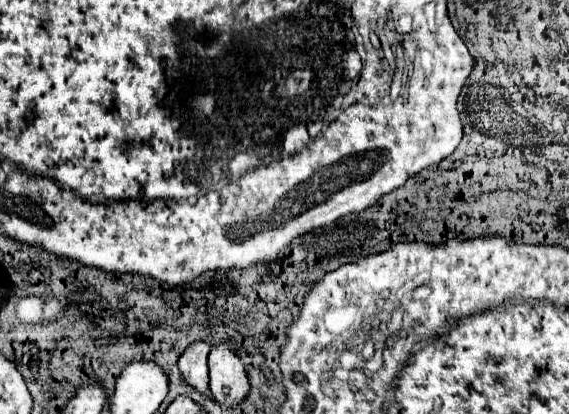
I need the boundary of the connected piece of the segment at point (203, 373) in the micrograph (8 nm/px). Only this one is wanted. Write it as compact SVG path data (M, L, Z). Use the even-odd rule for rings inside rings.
M199 340L189 344L179 358L181 376L185 378L187 384L197 388L199 392L205 392L209 388L209 366L207 366L209 350L211 350L211 344L205 340Z

